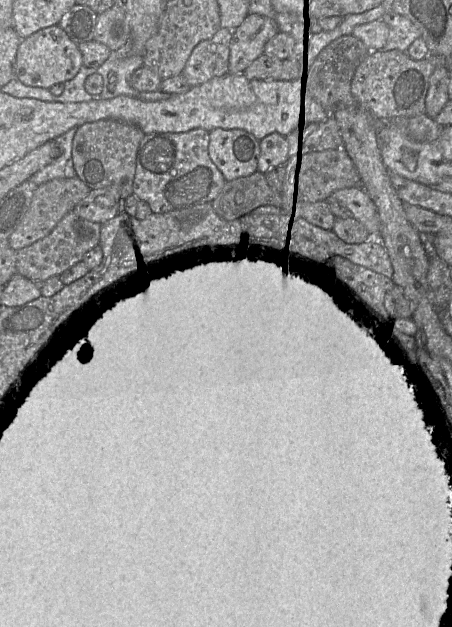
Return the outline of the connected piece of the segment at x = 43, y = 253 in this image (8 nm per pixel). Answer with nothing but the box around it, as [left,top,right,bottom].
[16,210,101,281]

